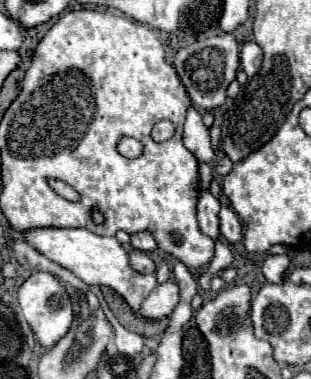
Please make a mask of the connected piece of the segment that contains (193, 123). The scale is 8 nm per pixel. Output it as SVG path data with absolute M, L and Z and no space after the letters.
M188 108L186 124L184 124L184 146L198 158L198 162L212 162L214 150L210 144L208 128L202 122L202 116L196 108Z

